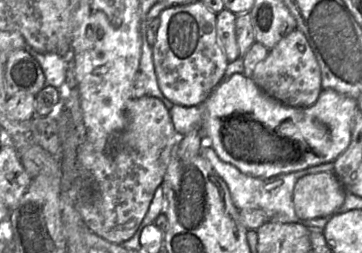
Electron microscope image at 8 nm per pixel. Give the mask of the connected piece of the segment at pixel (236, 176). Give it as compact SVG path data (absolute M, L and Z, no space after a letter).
M204 144L201 147L200 155L209 161L213 169L217 174L223 179L226 183L232 201L234 205L239 209L261 209L269 214L273 218L273 221L278 223L299 223L311 230L323 230L319 229L320 218L303 220L300 219L294 210L294 205L292 201L293 189L301 177L309 174L316 174L321 172L333 172L334 173L334 164L333 162L328 162L320 164L317 166L312 166L304 170L281 174L274 176L272 178L255 178L249 175L242 173L234 165L223 161L210 144Z

